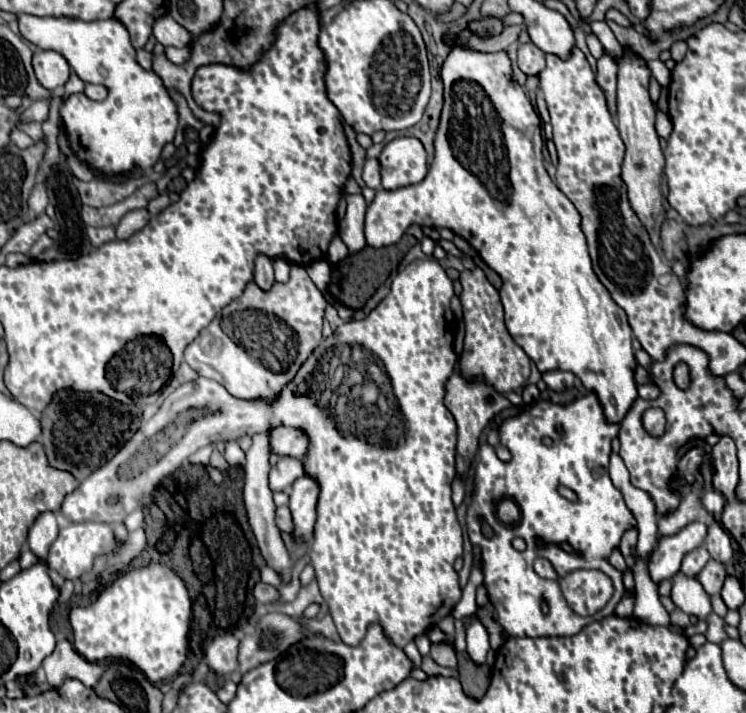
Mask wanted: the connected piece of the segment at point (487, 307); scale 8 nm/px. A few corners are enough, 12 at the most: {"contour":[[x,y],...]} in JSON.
{"contour":[[464,270],[464,374],[502,394],[524,386],[530,358],[504,326],[498,290]]}

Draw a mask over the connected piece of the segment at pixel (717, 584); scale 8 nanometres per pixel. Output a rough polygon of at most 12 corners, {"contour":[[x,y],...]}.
{"contour":[[708,560],[698,574],[704,590],[720,594],[726,568],[722,562]]}

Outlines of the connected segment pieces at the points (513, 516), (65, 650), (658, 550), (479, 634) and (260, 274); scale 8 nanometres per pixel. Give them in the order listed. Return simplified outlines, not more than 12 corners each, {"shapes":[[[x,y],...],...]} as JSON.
{"shapes":[[[506,498],[498,504],[498,518],[508,526],[520,522],[520,510]],[[60,640],[42,668],[52,688],[76,678],[92,688],[102,668]],[[706,524],[660,536],[650,552],[652,582],[672,578],[682,556],[700,546]],[[484,624],[466,630],[468,654],[476,664],[486,662],[490,638]],[[256,258],[254,282],[270,290],[274,270],[270,258]]]}

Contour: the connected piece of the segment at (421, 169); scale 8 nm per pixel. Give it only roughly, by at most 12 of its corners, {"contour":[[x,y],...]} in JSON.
{"contour":[[394,138],[380,154],[382,186],[418,184],[428,170],[418,138]]}

